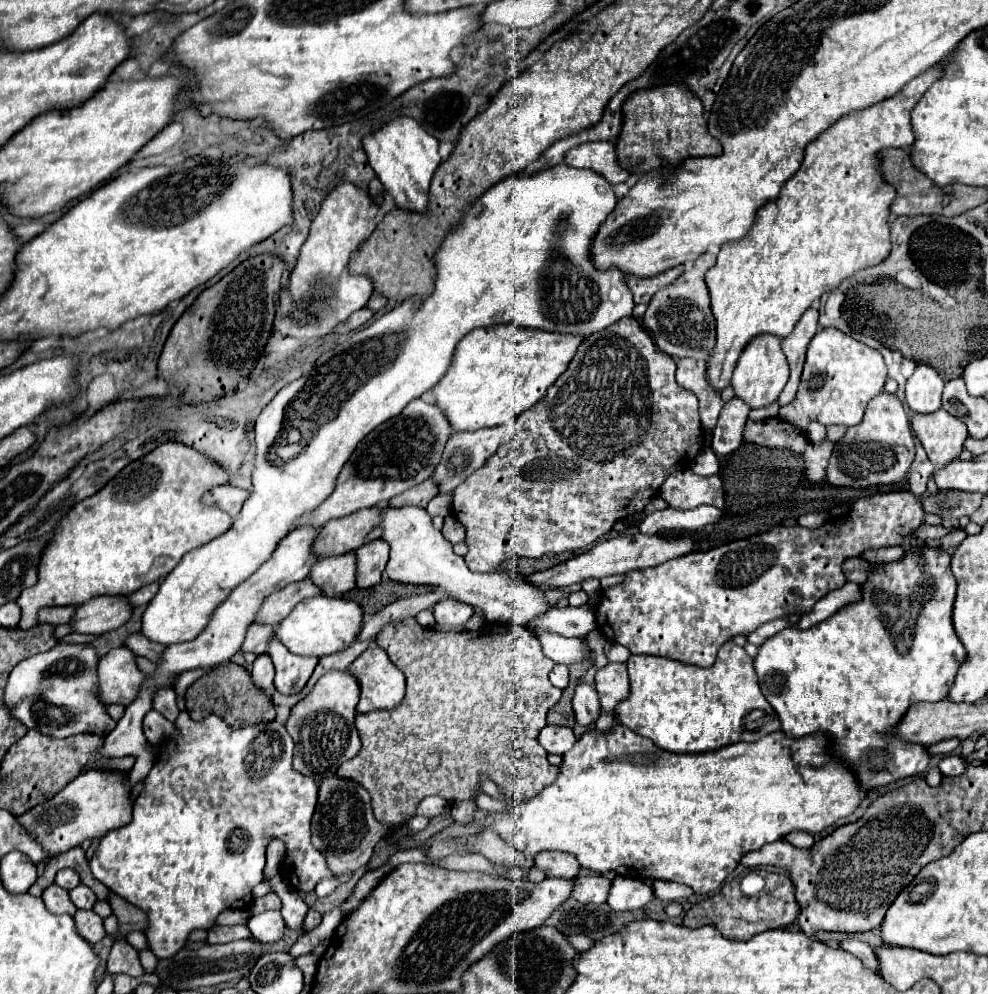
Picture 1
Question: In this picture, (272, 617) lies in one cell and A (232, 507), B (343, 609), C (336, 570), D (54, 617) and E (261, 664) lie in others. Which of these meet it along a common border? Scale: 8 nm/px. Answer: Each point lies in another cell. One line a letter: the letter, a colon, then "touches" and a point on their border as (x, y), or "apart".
A: apart
B: touches (295, 605)
C: touches (315, 585)
D: apart
E: apart

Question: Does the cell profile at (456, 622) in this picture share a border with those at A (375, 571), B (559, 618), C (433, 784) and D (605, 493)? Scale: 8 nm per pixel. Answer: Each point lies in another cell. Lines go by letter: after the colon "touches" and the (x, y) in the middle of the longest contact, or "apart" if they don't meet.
A: apart
B: apart
C: touches (456, 632)
D: apart

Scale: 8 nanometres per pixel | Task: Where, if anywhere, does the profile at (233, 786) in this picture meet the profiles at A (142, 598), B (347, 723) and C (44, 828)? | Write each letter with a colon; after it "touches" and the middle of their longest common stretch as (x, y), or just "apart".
A: apart
B: touches (293, 757)
C: touches (121, 825)

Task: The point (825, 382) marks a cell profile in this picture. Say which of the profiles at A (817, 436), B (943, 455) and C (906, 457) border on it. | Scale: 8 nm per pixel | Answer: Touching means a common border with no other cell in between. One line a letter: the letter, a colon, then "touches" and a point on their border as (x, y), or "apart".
A: touches (816, 421)
B: apart
C: touches (864, 410)

